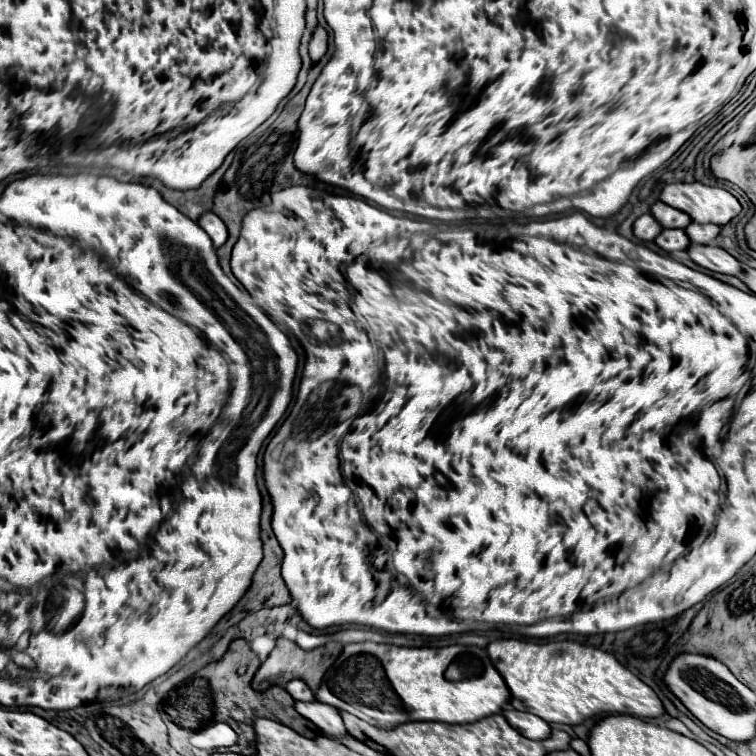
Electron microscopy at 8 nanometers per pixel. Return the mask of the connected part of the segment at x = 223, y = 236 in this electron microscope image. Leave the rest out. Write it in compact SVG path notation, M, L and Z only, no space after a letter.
M207 211L205 215L201 215L199 225L209 233L209 237L213 239L215 247L221 247L227 241L227 235L229 235L227 227L225 227L225 223L213 211Z

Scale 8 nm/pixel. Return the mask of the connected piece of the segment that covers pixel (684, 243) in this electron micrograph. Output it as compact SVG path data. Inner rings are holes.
M663 229L655 237L655 245L667 253L673 253L673 251L681 251L681 249L689 247L689 239L687 239L685 231L681 231L681 229Z

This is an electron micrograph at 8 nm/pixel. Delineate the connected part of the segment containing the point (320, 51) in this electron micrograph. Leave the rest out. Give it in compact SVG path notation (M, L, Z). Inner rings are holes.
M317 25L309 41L309 57L313 61L319 61L325 55L325 51L327 51L327 31L321 25Z

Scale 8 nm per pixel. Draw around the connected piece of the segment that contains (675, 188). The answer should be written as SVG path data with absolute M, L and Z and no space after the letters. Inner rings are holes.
M669 183L663 187L661 197L663 203L687 213L691 221L697 223L713 223L725 225L739 211L739 201L721 187L709 187L703 183Z

